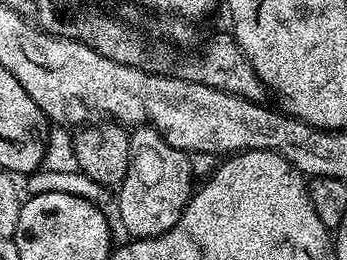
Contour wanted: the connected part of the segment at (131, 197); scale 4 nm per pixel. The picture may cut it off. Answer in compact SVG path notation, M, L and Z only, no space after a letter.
M141 125L131 132L128 172L118 188L120 223L136 241L157 239L176 227L194 194L192 163L187 154L174 149L158 132Z

